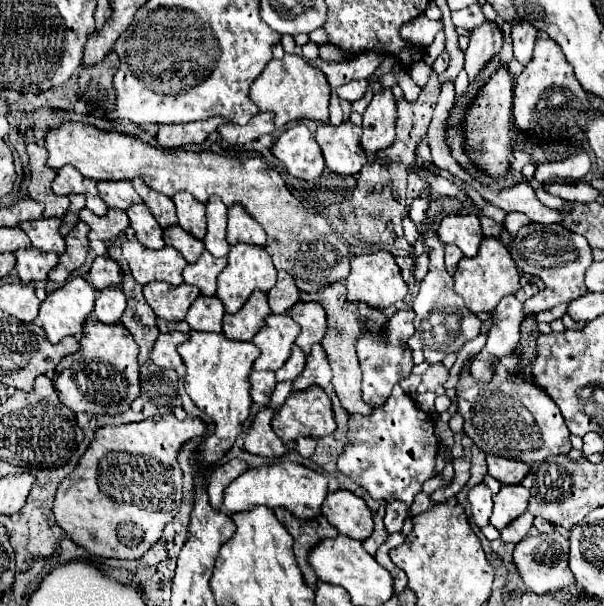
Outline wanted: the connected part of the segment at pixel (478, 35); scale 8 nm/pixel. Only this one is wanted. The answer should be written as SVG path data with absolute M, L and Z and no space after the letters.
M484 21L480 27L470 31L470 45L466 49L464 69L470 81L480 73L480 69L494 57L502 47L502 31L496 21Z

